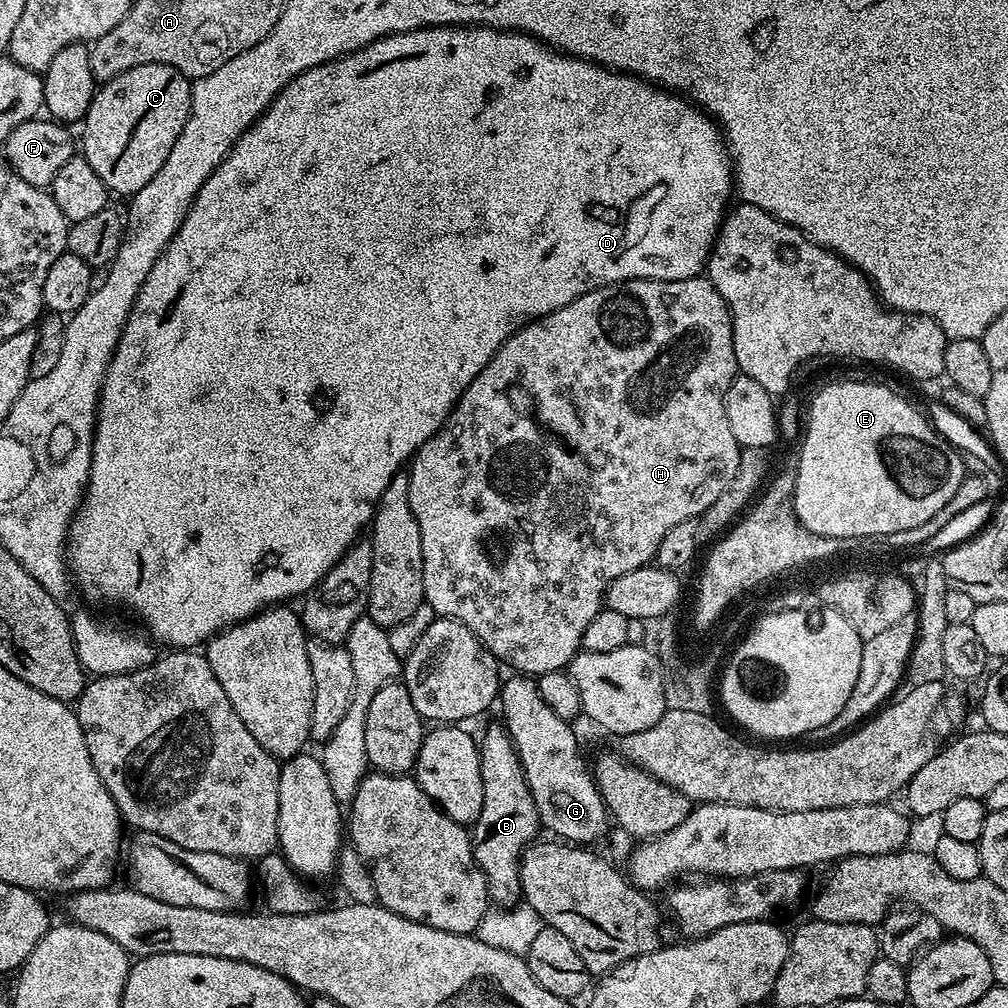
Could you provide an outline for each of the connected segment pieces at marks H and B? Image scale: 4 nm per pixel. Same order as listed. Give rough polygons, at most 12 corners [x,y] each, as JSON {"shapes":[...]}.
{"shapes":[[[732,311],[518,329],[407,469],[424,599],[567,669],[730,485]],[[508,729],[479,737],[472,853],[496,906],[521,899],[540,815]]]}

